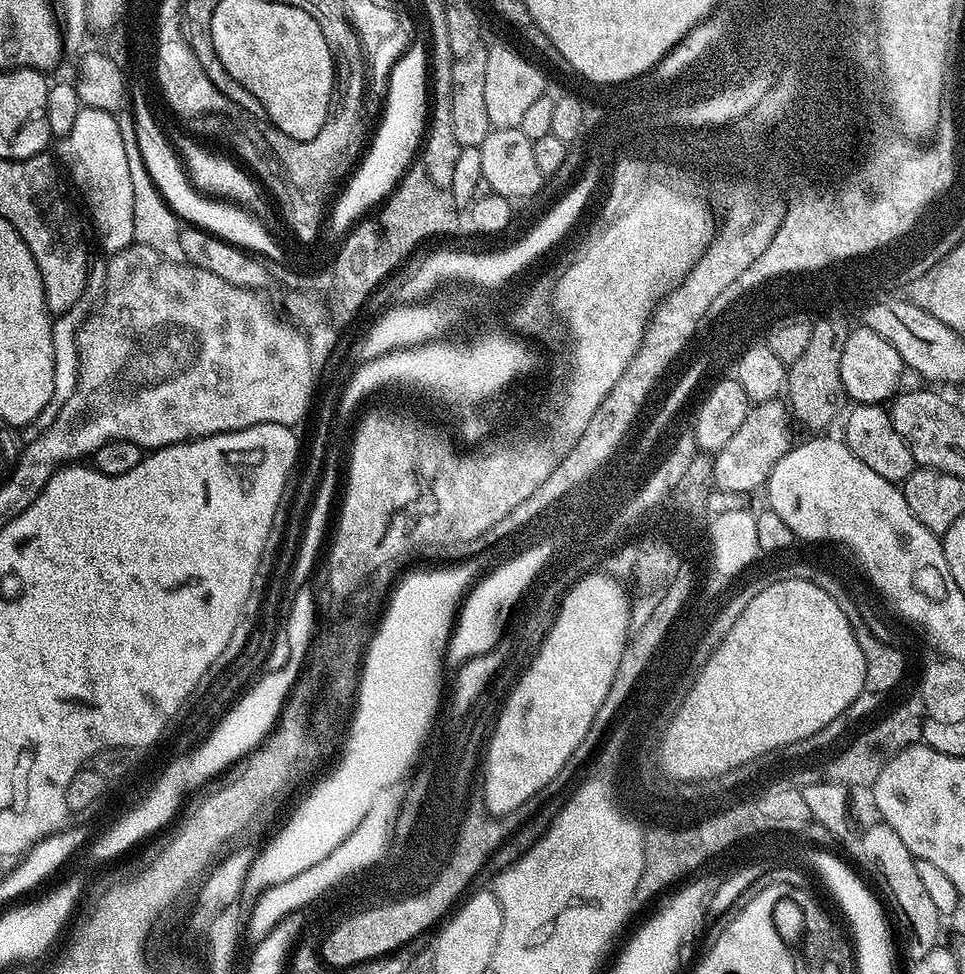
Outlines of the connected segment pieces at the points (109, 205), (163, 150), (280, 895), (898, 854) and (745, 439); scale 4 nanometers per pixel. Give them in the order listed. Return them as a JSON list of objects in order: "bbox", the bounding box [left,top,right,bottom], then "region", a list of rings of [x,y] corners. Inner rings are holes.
[{"bbox":[55,107,135,254],"region":[[[81,107],[73,129],[55,145],[57,159],[82,192],[98,238],[108,254],[120,252],[135,241],[134,188],[117,122],[113,113]]]},{"bbox":[135,112,280,258],"region":[[[141,112],[136,118],[135,133],[147,173],[150,174],[151,180],[164,200],[170,205],[172,212],[181,221],[191,224],[193,227],[203,228],[205,232],[219,236],[228,244],[236,245],[239,248],[250,246],[250,248],[261,250],[261,253],[278,258],[280,250],[276,248],[276,244],[268,238],[268,234],[262,230],[262,226],[258,222],[254,222],[250,216],[240,212],[239,204],[206,195],[194,187],[178,153],[170,145],[163,128],[161,130],[157,124],[159,123],[155,117]]]},{"bbox":[246,814,390,942],"region":[[[364,814],[357,819],[354,827],[368,828],[368,840],[364,840],[364,836],[356,836],[352,830],[350,837],[346,838],[346,841],[342,842],[337,850],[328,854],[322,862],[310,866],[309,870],[304,870],[297,877],[288,882],[279,883],[278,886],[264,891],[259,896],[251,905],[252,912],[249,920],[248,917],[246,920],[246,934],[248,930],[248,934],[252,938],[251,941],[257,942],[264,939],[282,919],[291,916],[298,906],[310,901],[317,892],[321,892],[321,889],[332,884],[332,880],[340,880],[340,876],[344,876],[344,872],[352,872],[352,868],[360,868],[360,864],[368,864],[368,860],[376,860],[376,856],[380,856],[380,848],[384,848],[384,832],[388,832],[388,828],[390,828],[388,820],[371,819]]]},{"bbox":[860,822,942,950],"region":[[[875,822],[860,836],[860,860],[864,868],[876,879],[875,887],[888,895],[888,900],[908,919],[912,927],[912,936],[920,950],[937,947],[940,936],[940,921],[942,915],[938,907],[934,906],[925,883],[918,878],[915,866],[916,857],[910,850],[906,850],[906,842],[894,834],[894,830],[886,823]]]},{"bbox":[713,398,794,494],"region":[[[777,398],[755,405],[743,420],[739,432],[715,455],[713,484],[719,491],[747,494],[758,486],[763,487],[772,473],[772,467],[794,446],[792,440],[793,417],[789,405]]]}]

